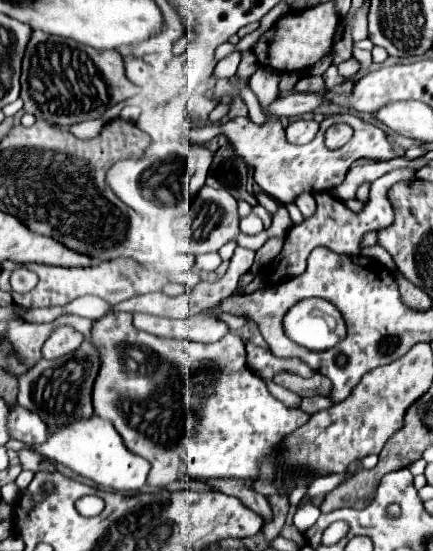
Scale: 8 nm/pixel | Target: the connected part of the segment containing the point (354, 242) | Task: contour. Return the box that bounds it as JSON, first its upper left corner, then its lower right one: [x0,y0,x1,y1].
[264,168,416,284]

